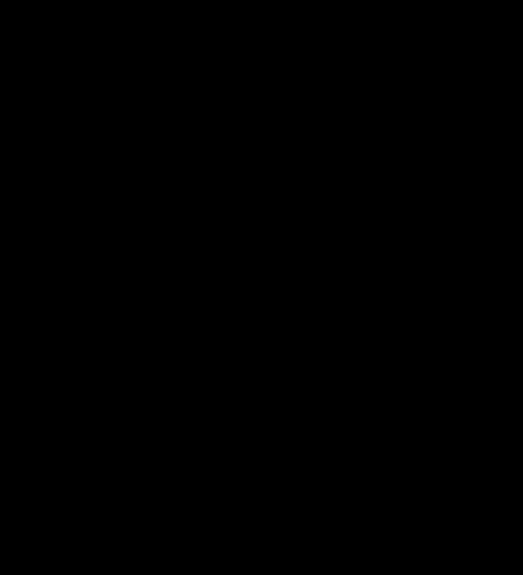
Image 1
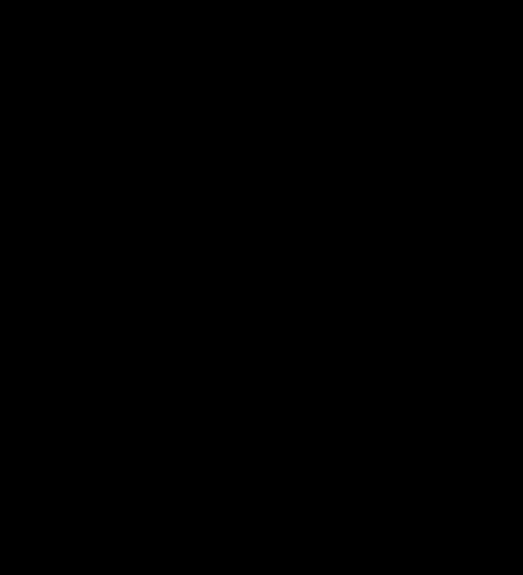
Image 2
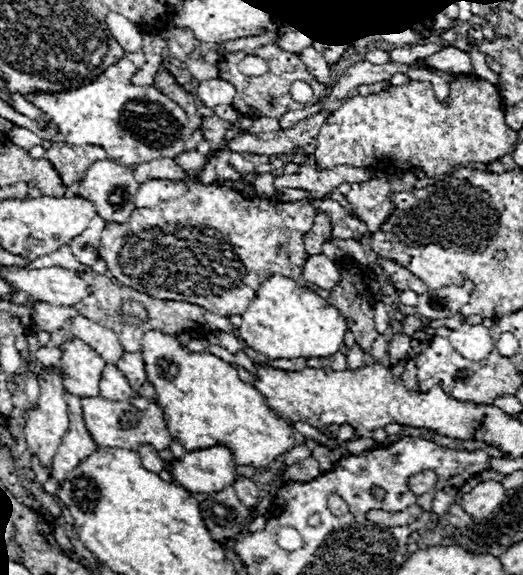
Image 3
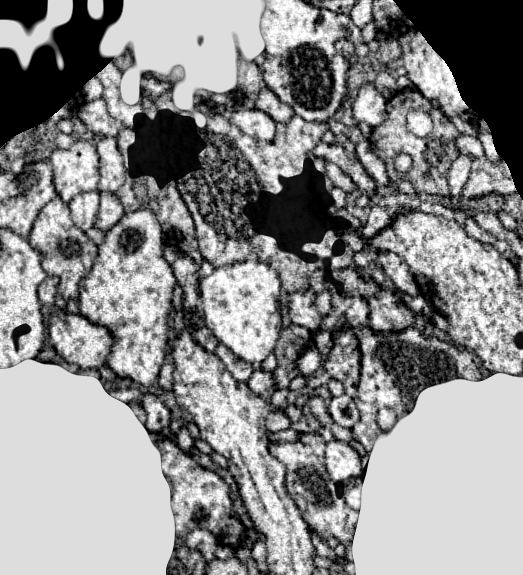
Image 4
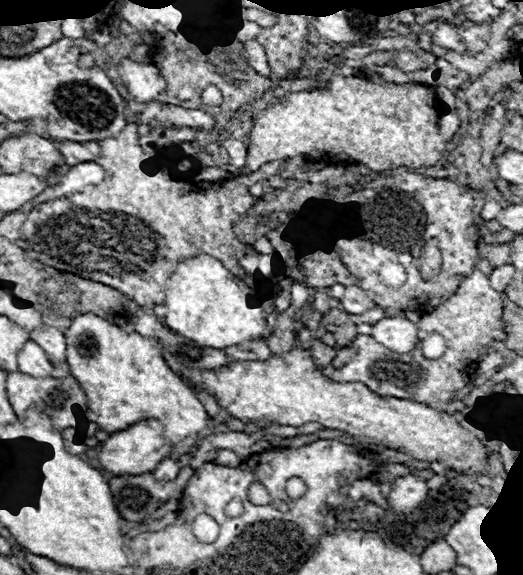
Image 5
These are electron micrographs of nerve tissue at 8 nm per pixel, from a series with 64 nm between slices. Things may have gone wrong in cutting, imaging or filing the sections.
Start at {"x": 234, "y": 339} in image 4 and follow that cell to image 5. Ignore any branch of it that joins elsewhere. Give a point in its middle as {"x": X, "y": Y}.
{"x": 205, "y": 304}

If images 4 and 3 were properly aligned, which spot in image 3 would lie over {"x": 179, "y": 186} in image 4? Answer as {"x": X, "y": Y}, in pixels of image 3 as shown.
{"x": 152, "y": 293}

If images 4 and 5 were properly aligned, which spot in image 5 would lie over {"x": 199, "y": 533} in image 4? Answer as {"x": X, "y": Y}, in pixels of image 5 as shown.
{"x": 355, "y": 490}

